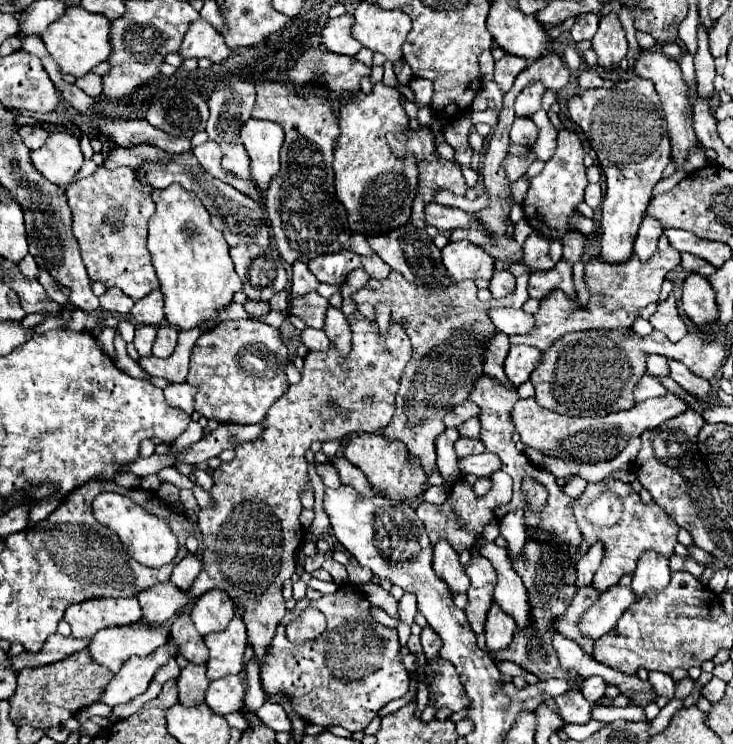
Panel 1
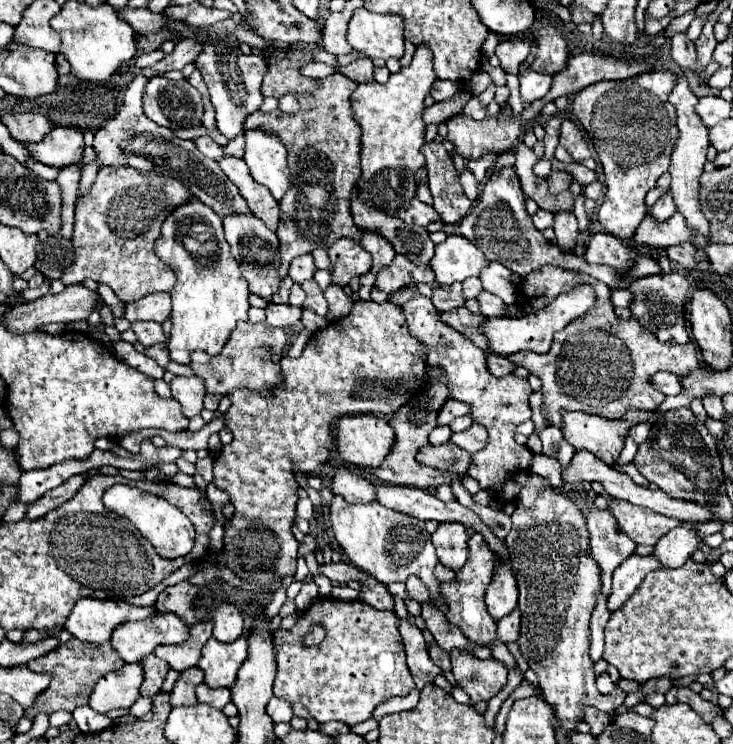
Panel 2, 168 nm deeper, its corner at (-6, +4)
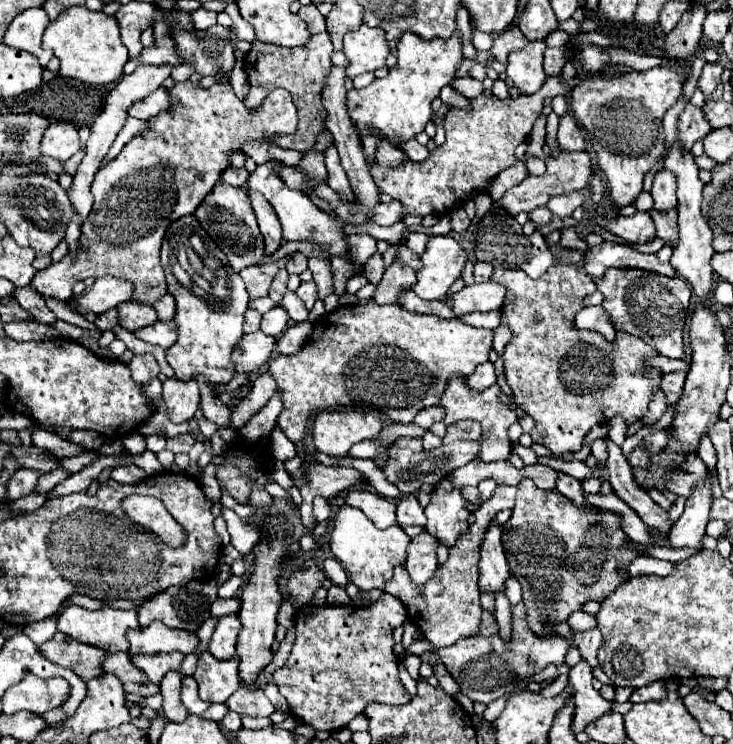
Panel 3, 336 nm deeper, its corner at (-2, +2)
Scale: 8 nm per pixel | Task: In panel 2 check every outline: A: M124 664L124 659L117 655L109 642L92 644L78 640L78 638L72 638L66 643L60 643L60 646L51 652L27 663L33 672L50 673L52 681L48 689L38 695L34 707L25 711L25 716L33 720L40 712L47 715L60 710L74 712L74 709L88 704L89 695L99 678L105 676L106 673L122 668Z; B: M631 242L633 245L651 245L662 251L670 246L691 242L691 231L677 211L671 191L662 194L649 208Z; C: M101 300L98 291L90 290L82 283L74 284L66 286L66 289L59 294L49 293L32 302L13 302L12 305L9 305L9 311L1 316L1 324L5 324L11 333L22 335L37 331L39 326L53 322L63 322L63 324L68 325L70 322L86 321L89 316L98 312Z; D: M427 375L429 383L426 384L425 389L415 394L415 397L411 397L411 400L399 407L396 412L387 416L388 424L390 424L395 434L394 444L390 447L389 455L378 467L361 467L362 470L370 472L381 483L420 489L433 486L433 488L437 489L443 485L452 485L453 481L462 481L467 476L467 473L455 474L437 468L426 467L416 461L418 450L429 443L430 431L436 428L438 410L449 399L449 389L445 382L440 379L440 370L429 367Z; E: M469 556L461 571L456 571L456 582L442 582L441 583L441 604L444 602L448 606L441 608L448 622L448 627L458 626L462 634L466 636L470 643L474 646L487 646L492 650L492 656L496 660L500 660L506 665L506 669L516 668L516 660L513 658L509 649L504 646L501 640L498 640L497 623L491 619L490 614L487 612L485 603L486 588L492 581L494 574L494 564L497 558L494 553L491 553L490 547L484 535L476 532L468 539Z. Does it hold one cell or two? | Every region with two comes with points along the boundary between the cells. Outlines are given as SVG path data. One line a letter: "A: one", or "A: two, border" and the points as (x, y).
A: one
B: two, border (676, 210), (670, 217), (660, 222), (653, 218), (649, 211)
C: one
D: one
E: one

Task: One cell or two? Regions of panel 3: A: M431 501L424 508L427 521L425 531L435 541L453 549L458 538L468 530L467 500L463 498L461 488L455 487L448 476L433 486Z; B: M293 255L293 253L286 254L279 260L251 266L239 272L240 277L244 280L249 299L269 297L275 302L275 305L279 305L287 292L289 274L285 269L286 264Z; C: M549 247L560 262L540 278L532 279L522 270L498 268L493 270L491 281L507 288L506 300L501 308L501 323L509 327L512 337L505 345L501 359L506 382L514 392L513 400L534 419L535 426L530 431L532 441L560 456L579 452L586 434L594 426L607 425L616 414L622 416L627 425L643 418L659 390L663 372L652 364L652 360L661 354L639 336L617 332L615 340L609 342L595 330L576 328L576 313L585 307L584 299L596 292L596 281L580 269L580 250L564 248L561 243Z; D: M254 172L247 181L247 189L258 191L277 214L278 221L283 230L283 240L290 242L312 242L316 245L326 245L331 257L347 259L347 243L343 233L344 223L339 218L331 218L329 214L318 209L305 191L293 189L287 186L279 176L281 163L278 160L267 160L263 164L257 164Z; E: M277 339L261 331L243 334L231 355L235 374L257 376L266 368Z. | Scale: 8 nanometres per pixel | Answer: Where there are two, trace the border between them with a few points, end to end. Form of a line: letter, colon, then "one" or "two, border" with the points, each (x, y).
A: one
B: two, border (284, 269), (270, 282), (269, 296)
C: one
D: one
E: one

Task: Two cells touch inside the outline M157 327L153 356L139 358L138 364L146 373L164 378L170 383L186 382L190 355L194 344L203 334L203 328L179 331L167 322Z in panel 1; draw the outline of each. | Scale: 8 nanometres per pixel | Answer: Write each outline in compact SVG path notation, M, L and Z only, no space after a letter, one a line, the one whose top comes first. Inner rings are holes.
M167 322L163 325L157 325L157 327L158 333L153 344L152 352L154 356L162 359L171 356L174 352L179 340L179 329L172 327Z
M202 327L179 331L179 340L171 356L157 358L157 356L141 357L138 364L146 373L164 378L170 383L184 383L189 371L190 355L200 335Z

